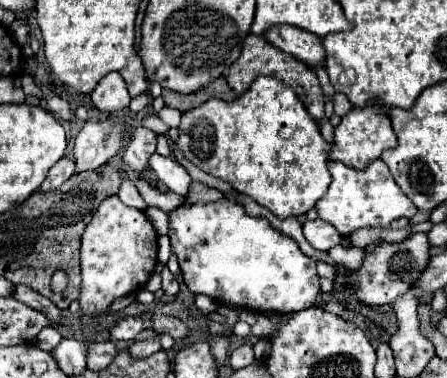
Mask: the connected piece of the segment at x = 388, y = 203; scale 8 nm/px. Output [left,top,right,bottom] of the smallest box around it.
[315,158,417,236]

